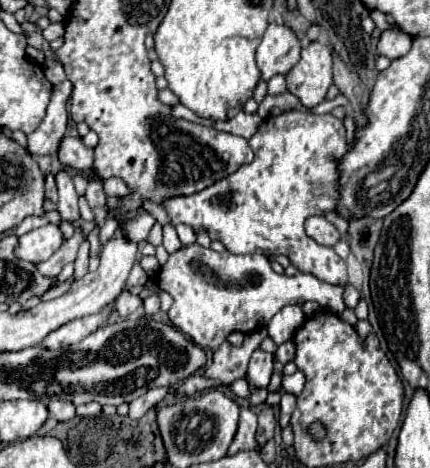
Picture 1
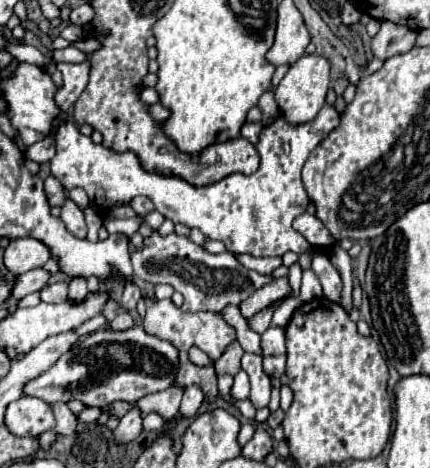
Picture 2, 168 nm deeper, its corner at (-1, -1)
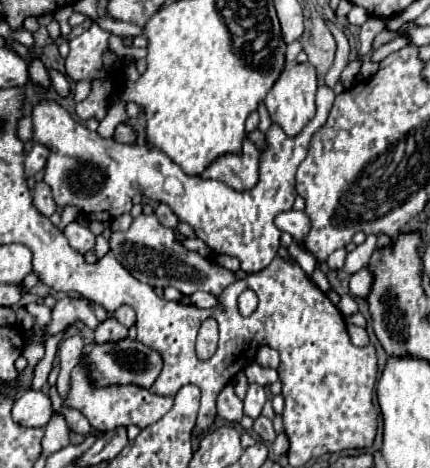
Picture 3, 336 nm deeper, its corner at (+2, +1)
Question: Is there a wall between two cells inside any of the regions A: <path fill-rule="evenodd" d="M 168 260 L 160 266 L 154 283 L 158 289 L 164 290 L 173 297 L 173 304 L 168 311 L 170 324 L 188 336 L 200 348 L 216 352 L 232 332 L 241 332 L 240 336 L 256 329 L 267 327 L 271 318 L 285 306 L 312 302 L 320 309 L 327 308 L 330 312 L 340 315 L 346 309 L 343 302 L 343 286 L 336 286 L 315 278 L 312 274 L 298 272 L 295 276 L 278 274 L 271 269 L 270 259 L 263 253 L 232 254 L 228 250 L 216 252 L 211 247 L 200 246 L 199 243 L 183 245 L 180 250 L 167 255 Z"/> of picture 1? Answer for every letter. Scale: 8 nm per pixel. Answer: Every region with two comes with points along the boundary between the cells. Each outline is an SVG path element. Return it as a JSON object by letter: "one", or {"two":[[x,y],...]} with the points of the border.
{"A":"one"}

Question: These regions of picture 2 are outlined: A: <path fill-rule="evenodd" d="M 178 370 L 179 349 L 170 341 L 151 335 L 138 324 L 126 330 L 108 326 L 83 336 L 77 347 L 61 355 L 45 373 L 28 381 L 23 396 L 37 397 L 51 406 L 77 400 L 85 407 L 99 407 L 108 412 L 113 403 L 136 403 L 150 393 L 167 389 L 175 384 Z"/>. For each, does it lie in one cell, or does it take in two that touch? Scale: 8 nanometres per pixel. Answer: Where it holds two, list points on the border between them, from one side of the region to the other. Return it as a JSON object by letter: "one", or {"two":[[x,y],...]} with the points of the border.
{"A":"one"}

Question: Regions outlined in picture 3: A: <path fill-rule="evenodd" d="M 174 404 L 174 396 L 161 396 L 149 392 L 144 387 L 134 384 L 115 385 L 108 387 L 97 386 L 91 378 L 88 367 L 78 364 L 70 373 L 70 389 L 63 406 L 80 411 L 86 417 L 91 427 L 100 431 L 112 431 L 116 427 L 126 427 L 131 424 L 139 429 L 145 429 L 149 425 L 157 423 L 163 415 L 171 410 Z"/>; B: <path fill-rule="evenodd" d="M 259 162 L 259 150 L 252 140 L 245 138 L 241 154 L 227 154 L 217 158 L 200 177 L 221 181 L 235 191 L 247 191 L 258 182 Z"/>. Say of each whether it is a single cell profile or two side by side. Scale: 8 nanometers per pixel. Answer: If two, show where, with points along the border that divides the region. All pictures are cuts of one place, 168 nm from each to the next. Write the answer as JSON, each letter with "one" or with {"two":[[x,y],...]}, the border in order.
{"A":"one","B":"one"}

